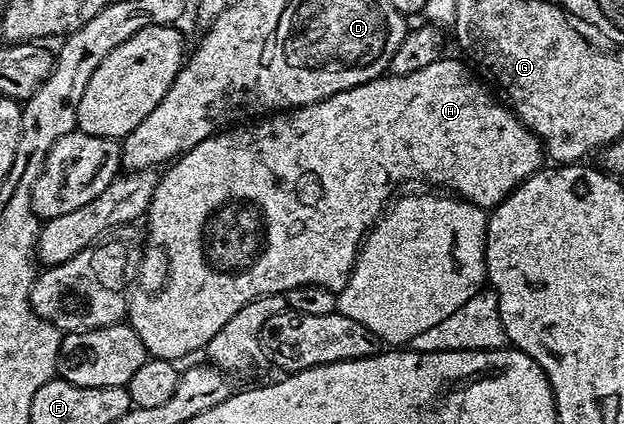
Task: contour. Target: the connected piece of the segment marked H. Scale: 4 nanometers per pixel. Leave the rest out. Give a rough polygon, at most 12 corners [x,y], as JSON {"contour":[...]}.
{"contour":[[459,60],[164,168],[127,322],[181,361],[347,285],[401,182],[492,209],[547,159]]}

